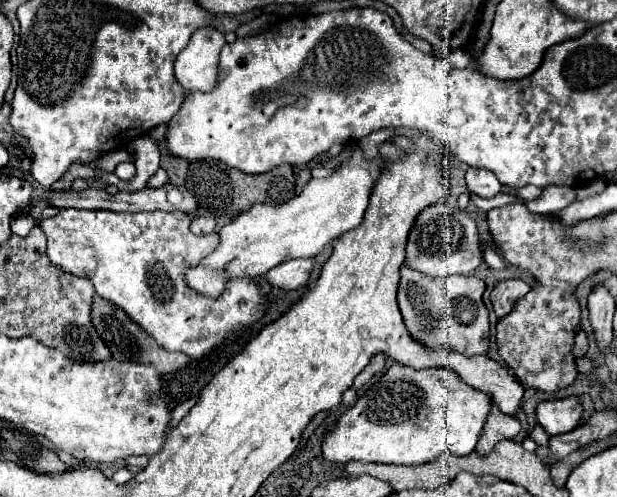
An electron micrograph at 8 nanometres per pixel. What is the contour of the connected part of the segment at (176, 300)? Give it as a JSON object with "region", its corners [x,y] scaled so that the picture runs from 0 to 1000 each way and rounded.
{"region":[[[97,421],[88,437],[65,445],[65,457],[78,477],[78,517],[88,533],[117,553],[143,557],[162,598],[198,618],[233,666],[256,686],[256,694],[269,698],[272,706],[295,706],[311,722],[327,722],[353,694],[376,682],[386,666],[405,662],[408,650],[421,646],[431,602],[421,594],[418,573],[405,557],[373,561],[363,594],[353,602],[337,602],[305,581],[298,545],[305,537],[318,537],[327,517],[353,497],[353,469],[321,477],[308,465],[308,445],[311,437],[292,425],[188,429],[172,421]]]}

